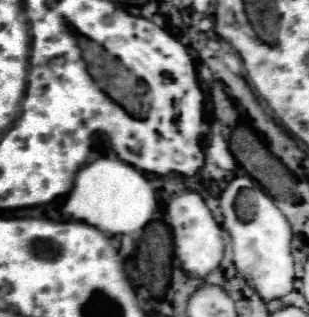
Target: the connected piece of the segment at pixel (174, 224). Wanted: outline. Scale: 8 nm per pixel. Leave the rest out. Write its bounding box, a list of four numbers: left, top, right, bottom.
[167,189,223,277]

